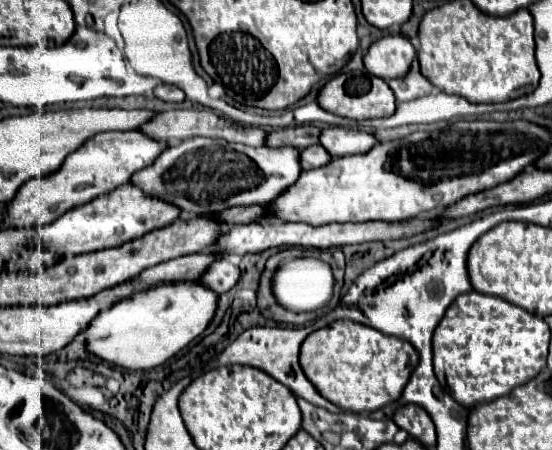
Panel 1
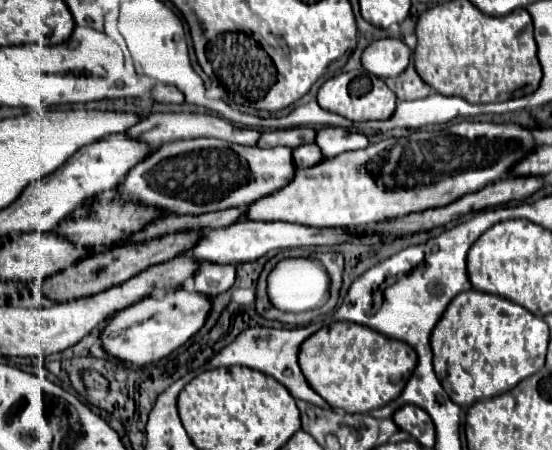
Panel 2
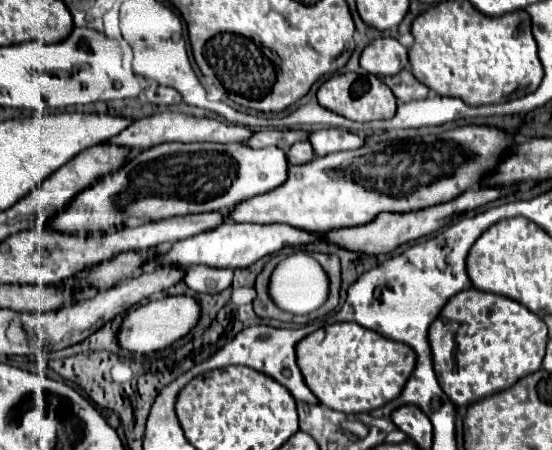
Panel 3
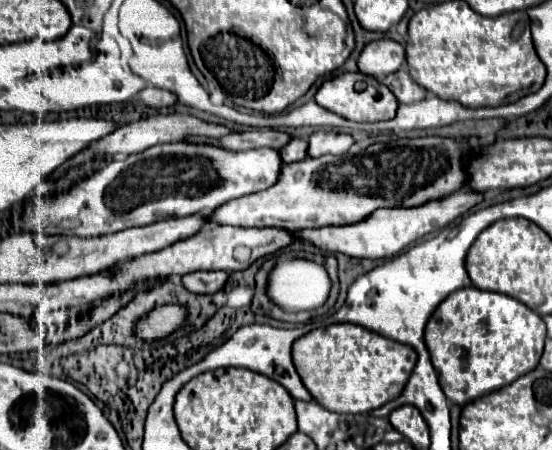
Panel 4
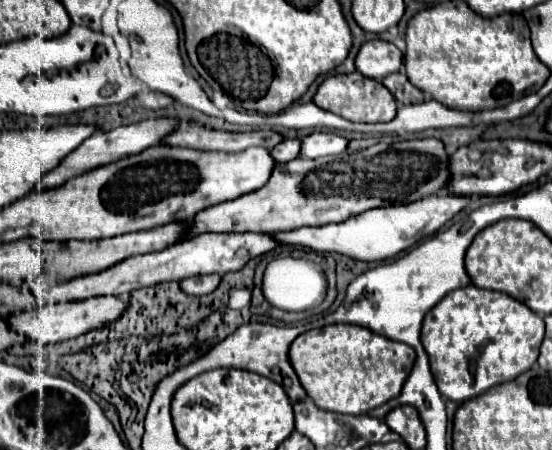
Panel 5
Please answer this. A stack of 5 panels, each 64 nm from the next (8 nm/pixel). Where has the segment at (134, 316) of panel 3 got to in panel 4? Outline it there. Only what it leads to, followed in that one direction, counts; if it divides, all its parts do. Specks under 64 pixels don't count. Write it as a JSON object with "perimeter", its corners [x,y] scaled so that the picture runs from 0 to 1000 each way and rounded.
{"perimeter":[[[297,676],[297,684],[283,684],[283,693],[268,693],[268,711],[254,711],[246,720],[246,751],[275,764],[308,742],[322,738],[341,711],[341,689],[326,684],[326,676]]]}

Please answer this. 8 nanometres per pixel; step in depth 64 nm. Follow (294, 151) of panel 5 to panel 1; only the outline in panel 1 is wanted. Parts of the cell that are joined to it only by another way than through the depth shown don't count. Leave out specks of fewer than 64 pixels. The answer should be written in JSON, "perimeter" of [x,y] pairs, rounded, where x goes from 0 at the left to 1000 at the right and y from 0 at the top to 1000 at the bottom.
{"perimeter":[[[580,320],[558,324],[543,338],[543,364],[547,378],[569,378],[569,373],[583,373],[587,364],[598,364],[601,347],[594,347],[594,333]]]}

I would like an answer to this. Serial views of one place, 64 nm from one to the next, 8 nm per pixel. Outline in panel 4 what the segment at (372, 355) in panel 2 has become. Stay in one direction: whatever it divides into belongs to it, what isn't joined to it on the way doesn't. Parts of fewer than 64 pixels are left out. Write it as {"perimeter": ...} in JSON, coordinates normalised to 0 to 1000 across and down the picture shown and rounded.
{"perimeter":[[[598,720],[551,742],[533,760],[529,796],[565,884],[616,920],[659,920],[714,889],[754,813],[750,773],[645,720]]]}

